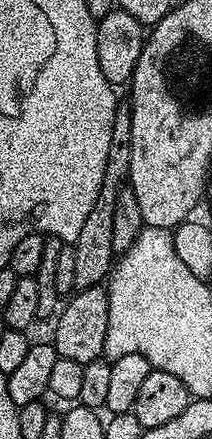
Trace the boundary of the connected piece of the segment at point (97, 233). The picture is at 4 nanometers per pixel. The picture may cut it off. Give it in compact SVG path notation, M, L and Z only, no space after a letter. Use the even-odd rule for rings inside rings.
M119 105L115 108L113 137L109 140L109 157L105 161L105 177L101 181L97 201L93 205L93 209L89 209L89 217L85 217L85 222L81 225L81 233L75 235L73 281L76 288L98 287L112 272L113 262L117 257L113 249L113 215L116 208L117 193L128 184L131 178L132 157L133 125L131 124L131 108L127 105Z

